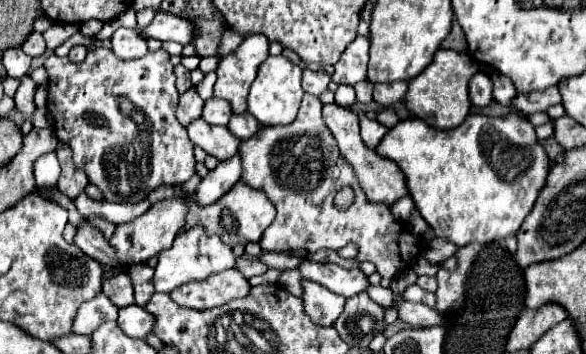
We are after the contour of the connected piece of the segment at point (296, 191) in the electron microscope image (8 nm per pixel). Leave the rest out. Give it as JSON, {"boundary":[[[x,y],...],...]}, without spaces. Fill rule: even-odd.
{"boundary":[[[304,94],[298,118],[290,126],[260,126],[260,130],[244,140],[240,144],[240,158],[242,158],[242,180],[256,190],[262,190],[272,204],[276,206],[276,218],[270,224],[270,228],[264,230],[260,238],[260,248],[264,252],[282,252],[282,254],[294,254],[296,250],[304,252],[316,252],[320,248],[338,250],[348,244],[358,246],[358,262],[372,262],[382,278],[396,278],[404,270],[412,268],[414,260],[422,252],[422,236],[408,230],[406,224],[394,218],[390,206],[386,204],[374,204],[366,200],[362,188],[358,186],[358,180],[354,172],[350,172],[350,166],[340,158],[338,146],[334,144],[334,136],[330,136],[330,130],[326,128],[322,120],[322,102],[316,96]],[[350,186],[354,190],[354,202],[350,208],[342,210],[334,204],[334,198],[340,188]]]}

